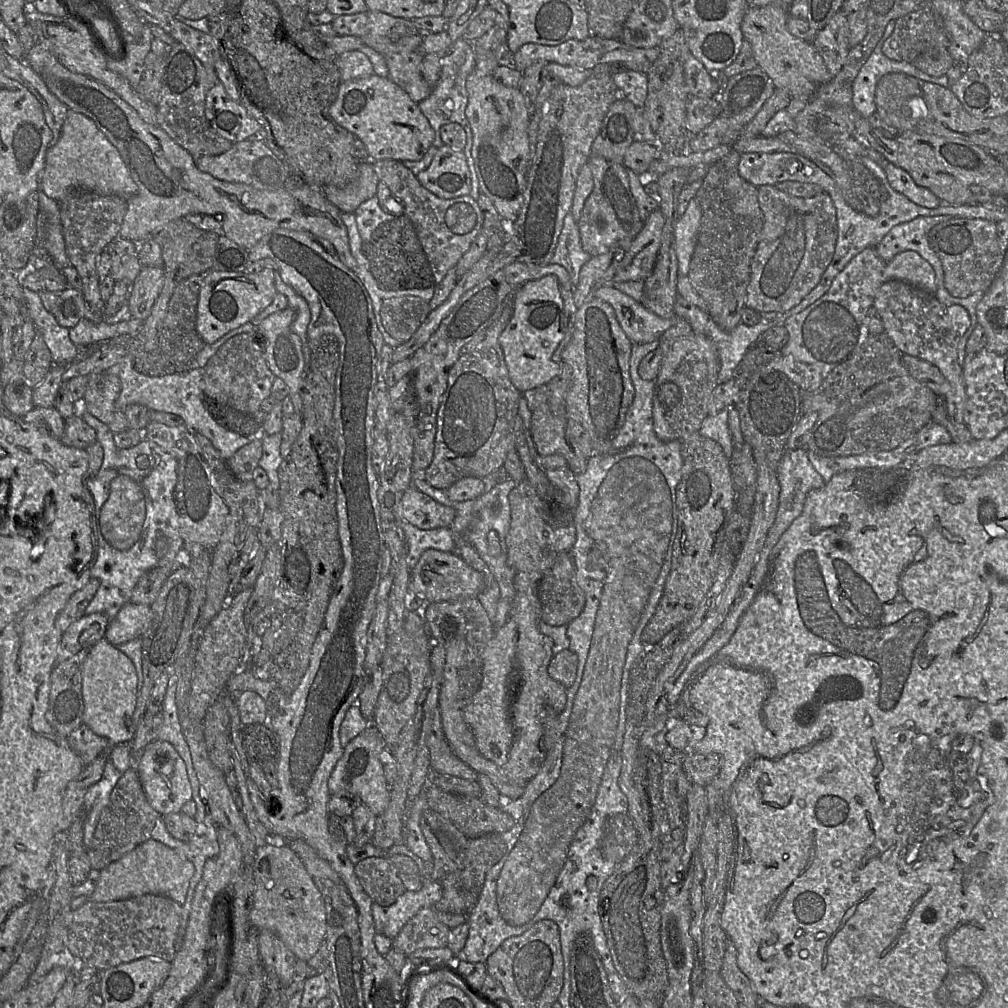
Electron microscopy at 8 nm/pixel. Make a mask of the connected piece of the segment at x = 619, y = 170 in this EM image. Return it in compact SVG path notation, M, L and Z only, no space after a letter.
M592 154L587 164L591 170L594 185L592 192L585 200L577 223L582 248L591 256L597 256L606 253L622 239L634 239L642 230L644 222L641 220L630 190L626 167Z

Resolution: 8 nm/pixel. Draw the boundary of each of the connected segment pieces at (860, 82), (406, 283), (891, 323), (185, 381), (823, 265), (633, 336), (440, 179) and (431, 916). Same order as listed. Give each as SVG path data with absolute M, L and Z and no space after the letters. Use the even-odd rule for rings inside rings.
M895 21L887 24L882 38L853 82L853 106L856 112L865 119L869 119L876 112L876 86L879 79L886 74L904 73L924 82L949 88L946 75L929 76L911 63L891 60L884 55L883 43L892 35L894 27Z
M404 214L380 224L368 242L362 241L363 253L370 260L374 277L390 290L426 289L434 286L429 261L411 221Z
M887 280L880 286L873 303L879 313L886 333L902 354L914 356L936 366L949 384L949 391L943 396L946 413L953 424L964 424L964 410L967 401L963 366L958 360L958 344L970 326L968 312L961 306L944 306L934 295L899 280Z
M252 321L245 323L242 326L231 330L216 342L205 344L196 356L195 365L190 365L193 369L166 376L148 376L138 372L134 367L134 357L131 354L126 354L106 371L106 373L118 376L121 381L121 391L115 402L115 409L124 410L129 405L140 404L146 406L149 410L176 414L182 418L187 428L194 433L200 433L207 437L214 447L221 453L222 457L225 460L229 459L241 447L256 438L262 437L242 436L241 434L221 425L215 419L212 412L210 412L203 404L204 392L202 368L217 350L231 337L241 333L256 335L256 332L257 327Z
M775 186L758 187L757 197L764 225L751 263L745 307L759 313L785 313L797 306L820 282L831 263L838 238L836 208L832 198L823 192L810 198L790 196Z
M611 285L598 288L594 297L613 307L618 323L633 344L646 344L658 340L676 323L676 318L666 319L656 315L642 303Z
M445 144L438 148L431 164L416 178L424 188L443 199L471 192L470 170L464 151Z
M431 907L420 909L392 939L392 947L406 956L416 950L447 946L450 928L439 921Z

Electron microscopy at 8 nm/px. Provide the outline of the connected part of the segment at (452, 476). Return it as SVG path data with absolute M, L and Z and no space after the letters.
M504 307L501 316L485 331L483 340L473 351L462 354L448 372L447 387L437 412L434 457L425 471L427 483L434 488L447 490L464 477L489 477L503 467L507 453L515 447L514 423L519 415L522 392L510 379L504 353L499 344L499 337L511 316L512 307Z

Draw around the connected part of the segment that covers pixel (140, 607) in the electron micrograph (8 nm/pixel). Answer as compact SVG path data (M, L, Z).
M128 602L109 621L104 638L112 645L119 646L134 638L142 637L153 620L150 605Z

